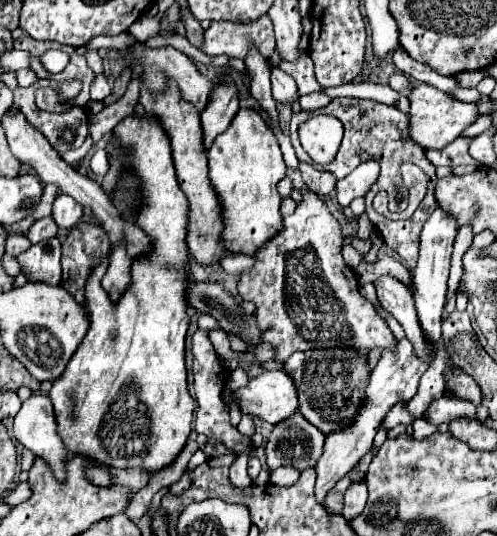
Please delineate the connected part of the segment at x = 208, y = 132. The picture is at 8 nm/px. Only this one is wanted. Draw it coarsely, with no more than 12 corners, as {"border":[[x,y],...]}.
{"border":[[230,79],[214,85],[202,113],[202,143],[208,151],[238,113]]}

